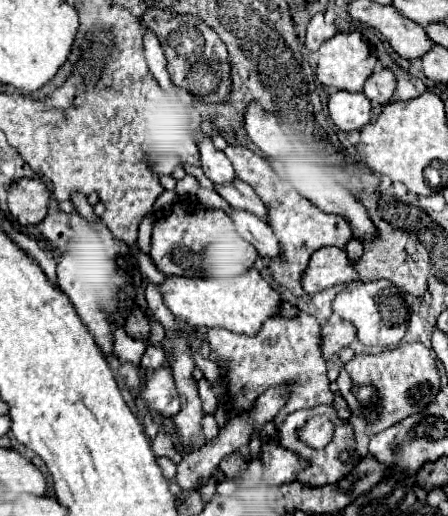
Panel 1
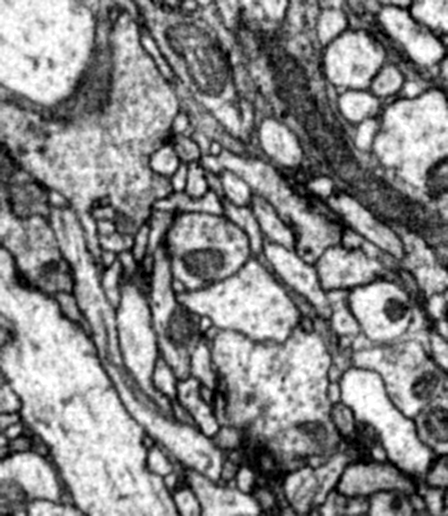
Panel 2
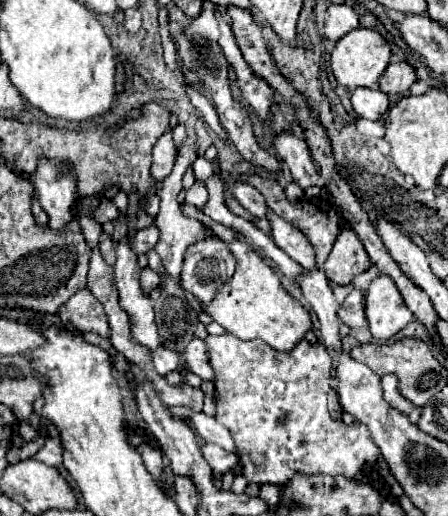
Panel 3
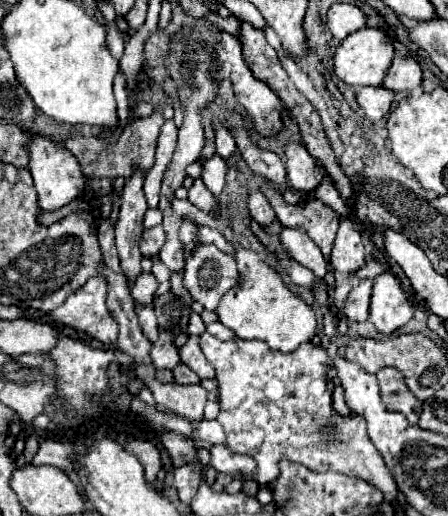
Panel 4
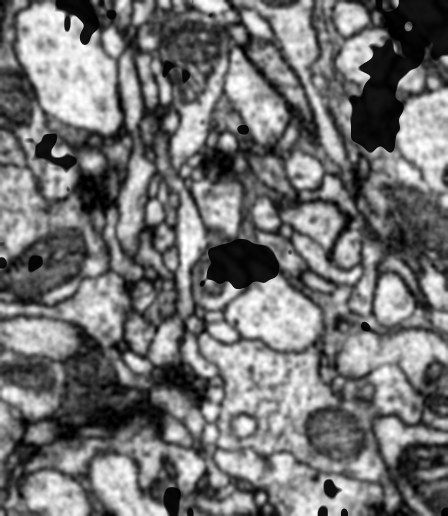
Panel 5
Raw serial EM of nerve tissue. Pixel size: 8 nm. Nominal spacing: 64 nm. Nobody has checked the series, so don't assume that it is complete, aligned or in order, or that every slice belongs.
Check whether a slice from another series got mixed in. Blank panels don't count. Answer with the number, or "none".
none

